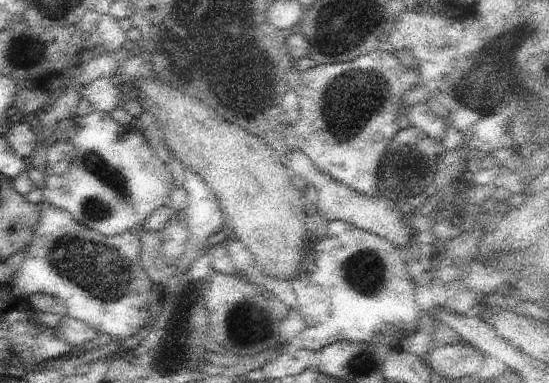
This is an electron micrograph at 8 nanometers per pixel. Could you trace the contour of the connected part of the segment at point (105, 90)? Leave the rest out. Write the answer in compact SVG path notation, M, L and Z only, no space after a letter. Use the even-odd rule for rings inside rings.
M102 77L86 84L80 92L80 98L92 102L96 109L111 114L124 102L117 82L113 78Z

